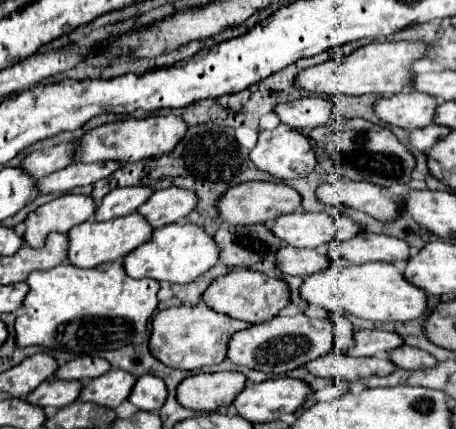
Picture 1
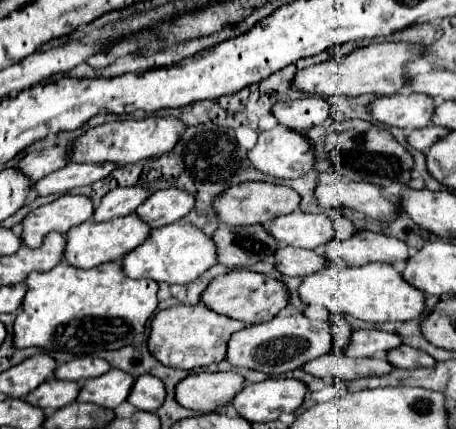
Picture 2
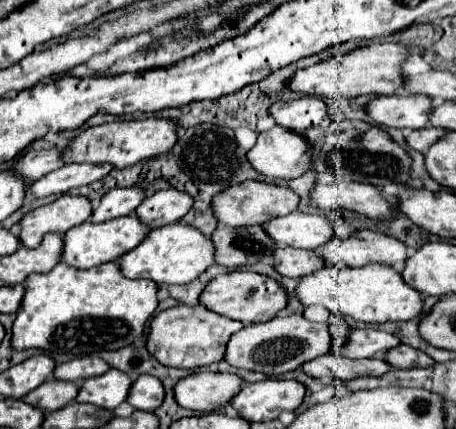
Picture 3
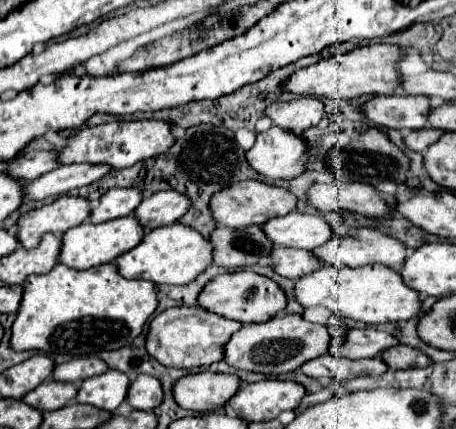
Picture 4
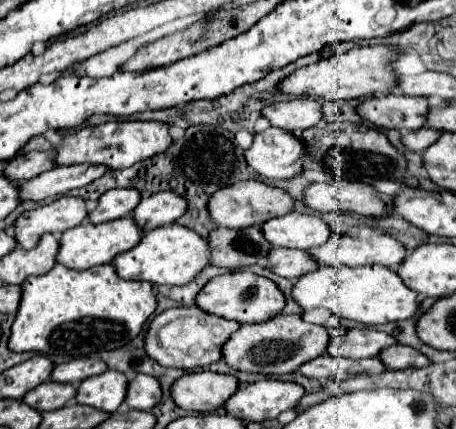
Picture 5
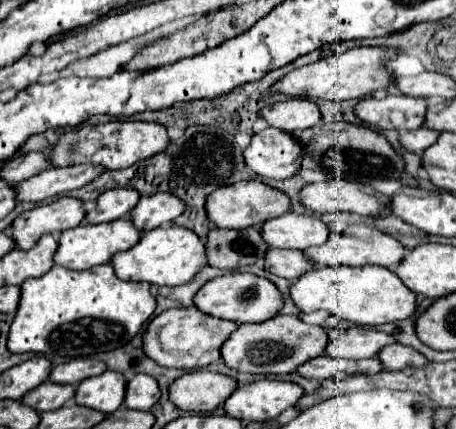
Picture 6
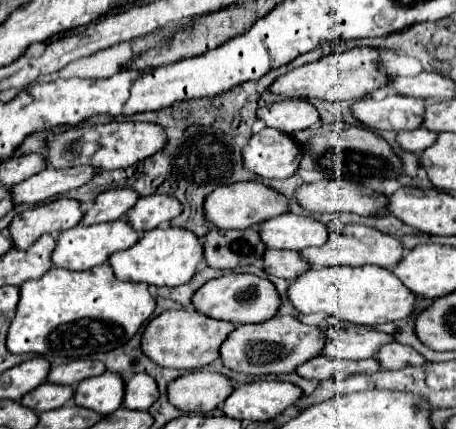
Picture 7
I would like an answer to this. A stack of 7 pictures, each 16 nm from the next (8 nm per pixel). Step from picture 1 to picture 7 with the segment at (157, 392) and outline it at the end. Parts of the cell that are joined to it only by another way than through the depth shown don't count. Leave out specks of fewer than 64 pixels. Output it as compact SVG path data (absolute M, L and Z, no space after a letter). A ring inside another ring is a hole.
M134 374L124 384L124 406L130 410L148 410L158 398L158 386L148 374Z

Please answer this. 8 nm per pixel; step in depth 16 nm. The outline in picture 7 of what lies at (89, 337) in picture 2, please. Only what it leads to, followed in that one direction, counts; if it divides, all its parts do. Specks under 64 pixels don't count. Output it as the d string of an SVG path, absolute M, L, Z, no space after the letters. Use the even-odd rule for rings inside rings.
M100 264L86 272L72 272L66 268L50 268L40 280L28 280L20 286L20 302L16 316L8 328L6 348L12 354L40 354L44 358L82 358L98 352L108 352L124 346L138 328L154 312L156 302L148 292L148 284L120 282L112 276L108 264Z

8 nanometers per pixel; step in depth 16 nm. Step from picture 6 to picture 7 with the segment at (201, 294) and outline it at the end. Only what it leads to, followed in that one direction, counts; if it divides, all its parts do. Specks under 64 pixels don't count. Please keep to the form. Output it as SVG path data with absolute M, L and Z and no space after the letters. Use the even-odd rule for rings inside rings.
M224 274L220 278L208 280L198 292L192 296L192 306L196 312L226 320L232 324L248 324L248 322L266 322L272 318L280 306L280 296L274 288L274 284L266 278L254 276L254 274Z

